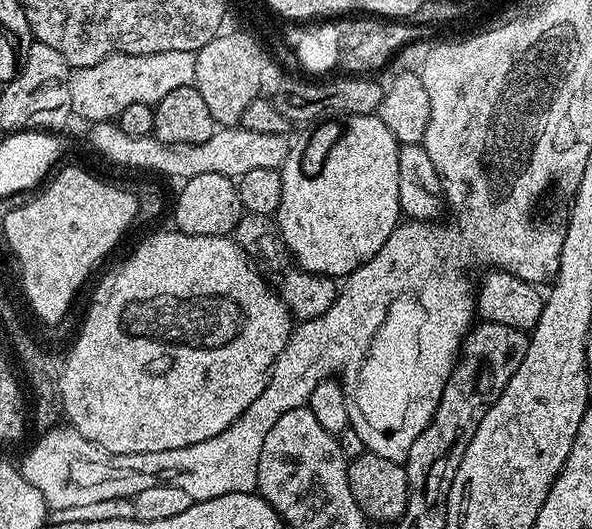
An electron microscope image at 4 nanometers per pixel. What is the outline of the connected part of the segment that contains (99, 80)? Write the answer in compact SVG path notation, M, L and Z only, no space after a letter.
M190 51L149 53L148 55L110 55L97 65L76 67L68 81L71 109L86 121L111 121L119 116L121 109L144 102L147 95L156 100L164 99L173 89L190 87L195 81L195 56Z

